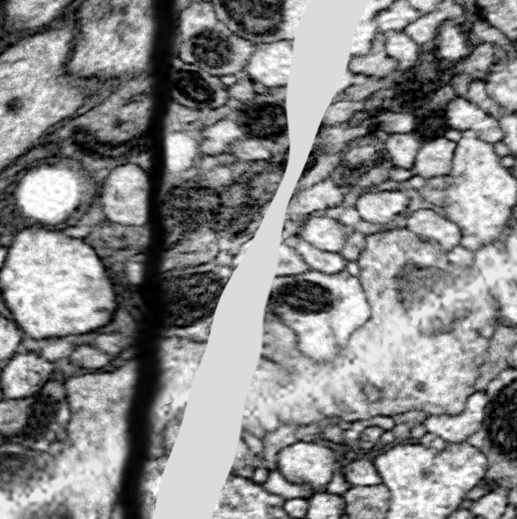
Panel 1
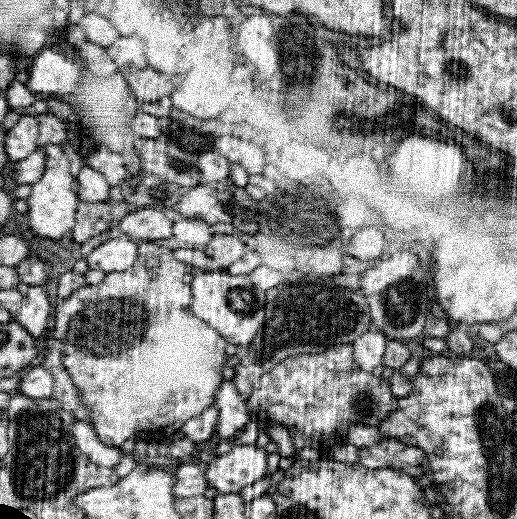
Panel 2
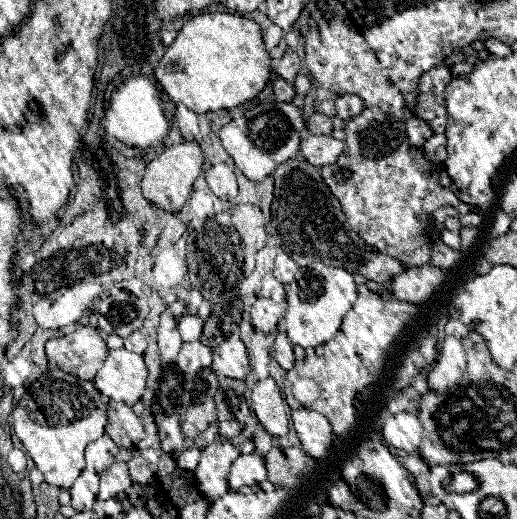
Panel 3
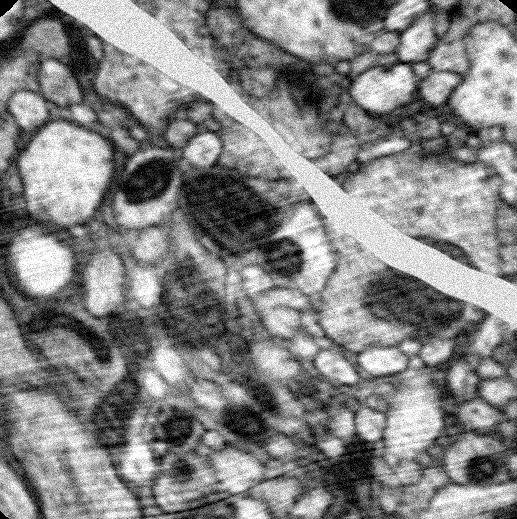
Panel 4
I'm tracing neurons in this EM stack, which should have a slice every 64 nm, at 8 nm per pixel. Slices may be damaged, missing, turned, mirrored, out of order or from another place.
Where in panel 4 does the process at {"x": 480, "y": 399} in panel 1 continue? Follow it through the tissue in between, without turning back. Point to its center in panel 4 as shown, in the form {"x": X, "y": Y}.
{"x": 502, "y": 156}

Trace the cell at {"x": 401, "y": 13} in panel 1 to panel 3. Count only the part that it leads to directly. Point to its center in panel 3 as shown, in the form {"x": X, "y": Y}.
{"x": 100, "y": 454}

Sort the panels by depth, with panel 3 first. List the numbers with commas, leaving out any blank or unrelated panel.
3, 2, 4, 1

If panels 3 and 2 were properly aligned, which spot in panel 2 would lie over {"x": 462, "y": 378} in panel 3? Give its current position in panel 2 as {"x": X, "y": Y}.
{"x": 81, "y": 454}

